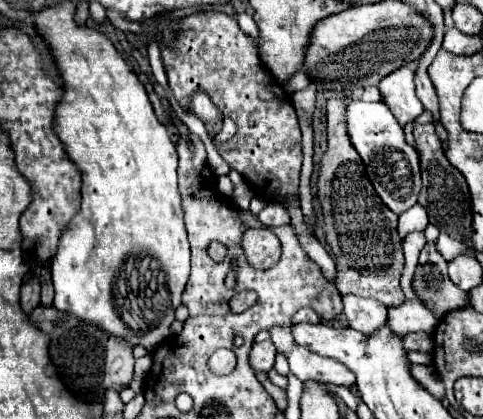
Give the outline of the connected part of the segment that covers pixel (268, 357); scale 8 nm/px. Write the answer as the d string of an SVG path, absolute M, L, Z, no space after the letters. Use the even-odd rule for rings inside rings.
M270 340L254 342L252 352L250 352L250 366L254 370L262 370L262 372L272 370L274 358L276 358L276 348L274 348L274 344Z

